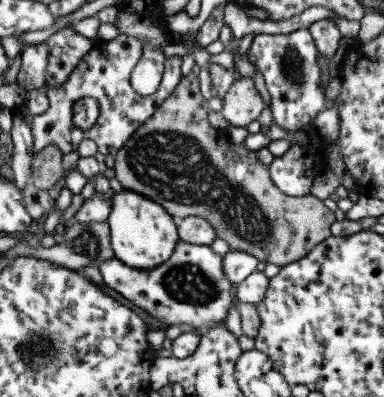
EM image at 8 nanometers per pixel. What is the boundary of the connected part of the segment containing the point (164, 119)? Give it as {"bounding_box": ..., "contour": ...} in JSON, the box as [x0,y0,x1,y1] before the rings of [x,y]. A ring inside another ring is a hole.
{"bounding_box":[114,72,335,267],"contour":[[[189,72],[187,76],[183,76],[181,81],[177,84],[175,91],[155,110],[155,113],[145,120],[145,123],[141,124],[132,137],[117,151],[114,159],[114,171],[117,181],[120,181],[122,186],[131,191],[139,193],[139,195],[145,196],[147,199],[151,199],[155,203],[159,203],[163,209],[166,209],[166,213],[173,217],[187,217],[191,215],[197,215],[199,217],[205,217],[213,227],[215,227],[215,233],[217,238],[223,239],[229,243],[231,250],[245,251],[249,255],[256,257],[258,261],[264,261],[267,263],[273,263],[283,267],[289,265],[298,259],[305,257],[318,243],[325,241],[331,236],[331,225],[335,223],[335,214],[323,204],[323,200],[311,195],[305,195],[305,197],[291,197],[283,193],[274,183],[270,176],[270,169],[264,163],[261,163],[259,157],[257,157],[256,151],[249,150],[245,145],[232,143],[230,138],[226,134],[225,130],[215,128],[211,126],[208,120],[209,103],[201,95],[199,89],[199,79],[197,74]]]}

